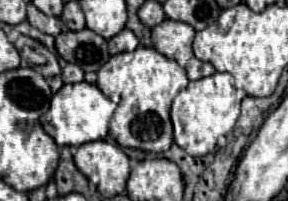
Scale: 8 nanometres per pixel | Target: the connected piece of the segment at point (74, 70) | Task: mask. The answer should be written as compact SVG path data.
M66 64L64 68L62 68L62 80L68 84L74 84L74 82L82 82L84 80L84 72L82 72L82 68L80 66L76 66L76 64Z

